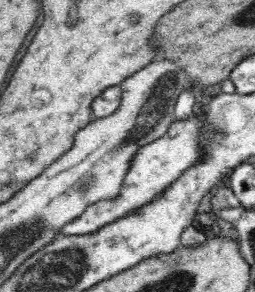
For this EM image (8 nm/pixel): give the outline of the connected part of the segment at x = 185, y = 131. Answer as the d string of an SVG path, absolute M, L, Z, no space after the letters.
M208 106L202 114L193 114L186 120L174 120L170 123L166 134L150 144L146 144L138 150L133 158L133 166L130 167L129 174L125 178L125 186L122 188L120 198L116 200L102 200L101 203L92 204L86 208L86 212L73 223L66 224L62 228L61 236L88 236L94 235L98 230L104 228L126 216L130 210L139 209L144 205L154 201L172 183L176 182L190 168L204 164L206 152L209 144L216 139L217 132L213 132L212 124L209 124Z

